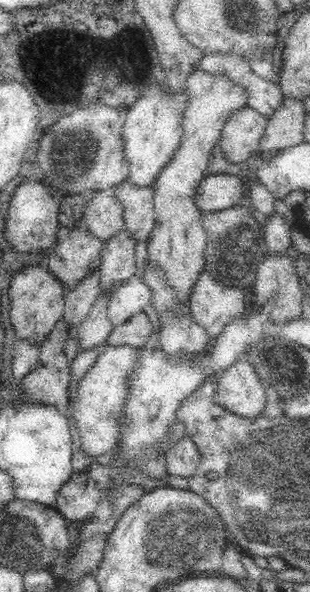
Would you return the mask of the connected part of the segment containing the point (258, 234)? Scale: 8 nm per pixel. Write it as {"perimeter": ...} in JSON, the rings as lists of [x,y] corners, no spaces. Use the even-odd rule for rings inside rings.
{"perimeter":[[[235,205],[218,212],[203,212],[205,246],[205,272],[211,272],[213,279],[221,284],[235,286],[240,290],[254,285],[261,261],[267,255],[265,225],[261,218],[245,206]]]}

